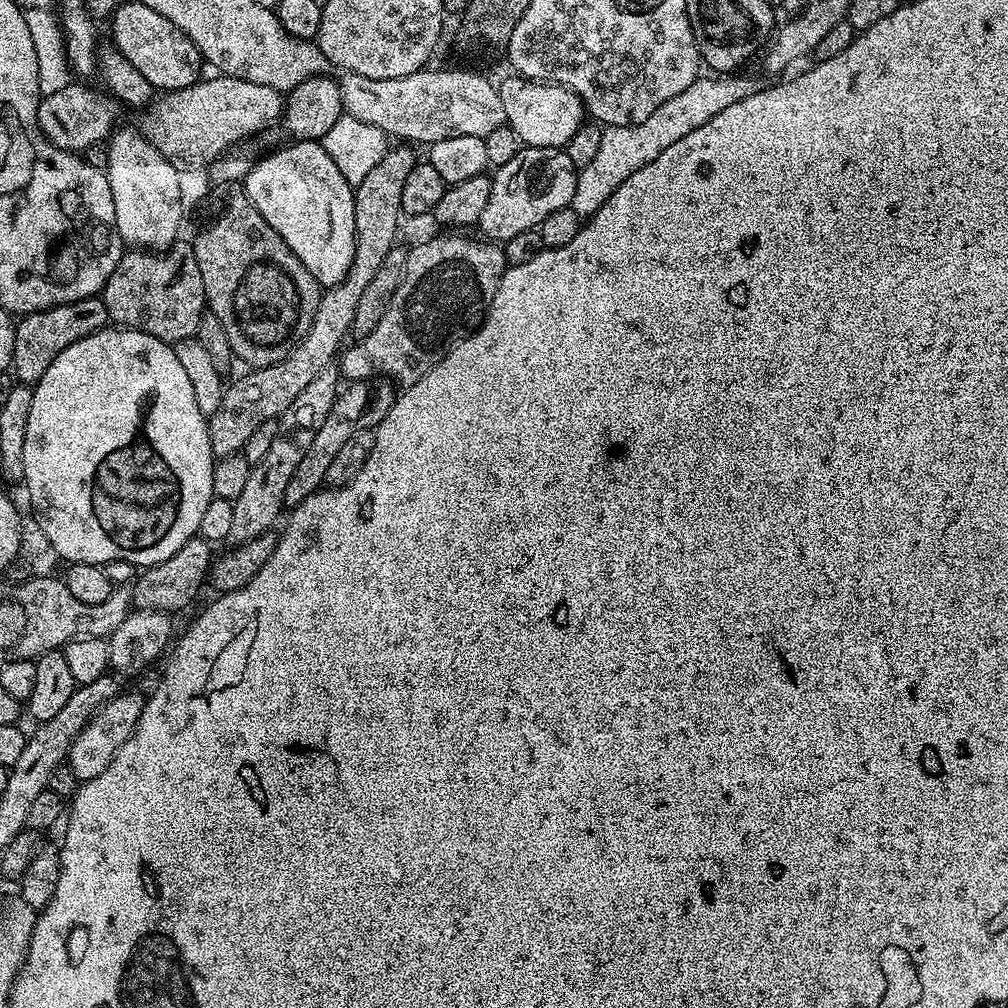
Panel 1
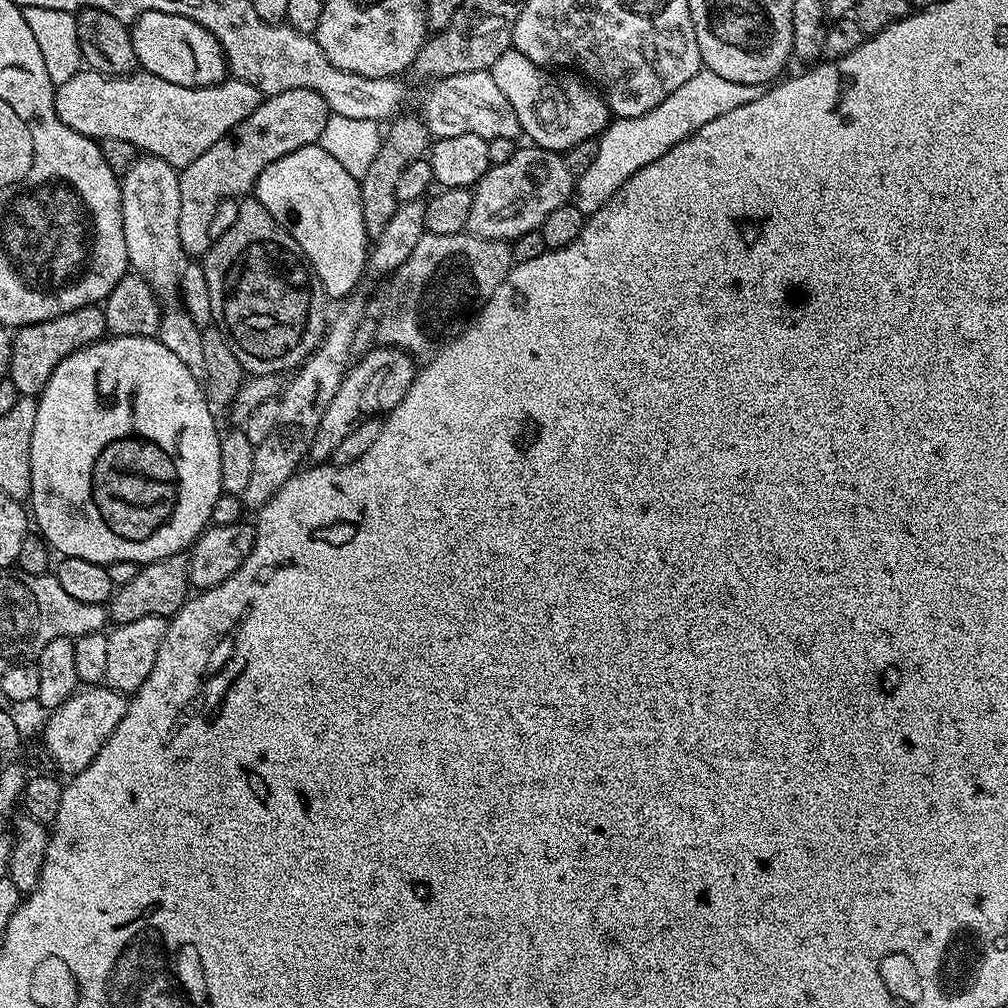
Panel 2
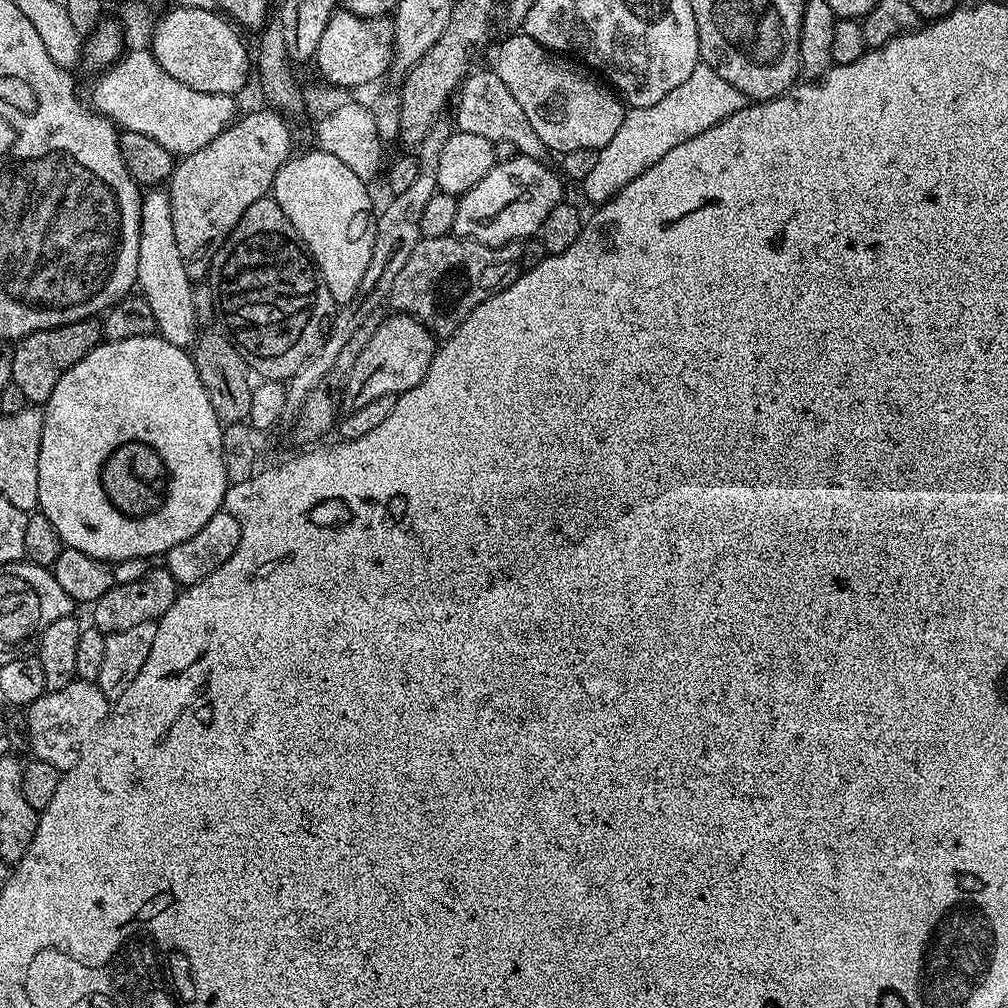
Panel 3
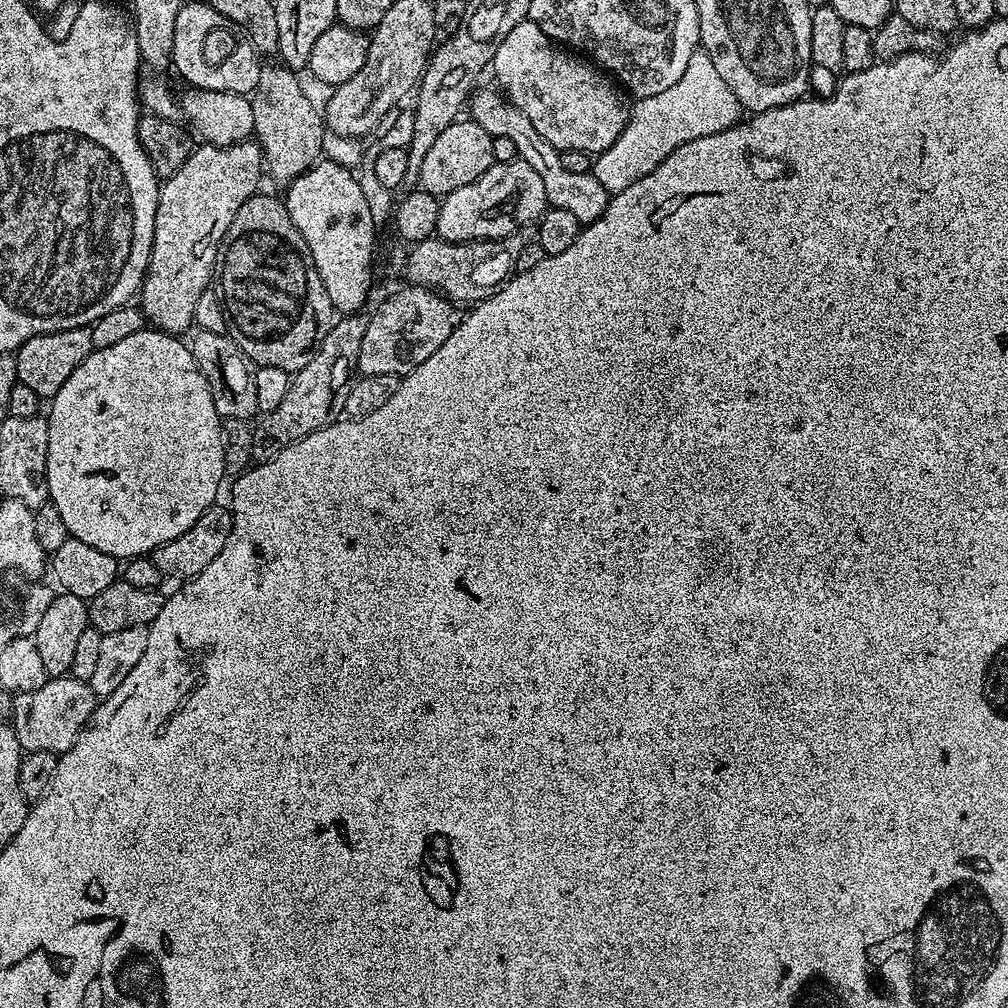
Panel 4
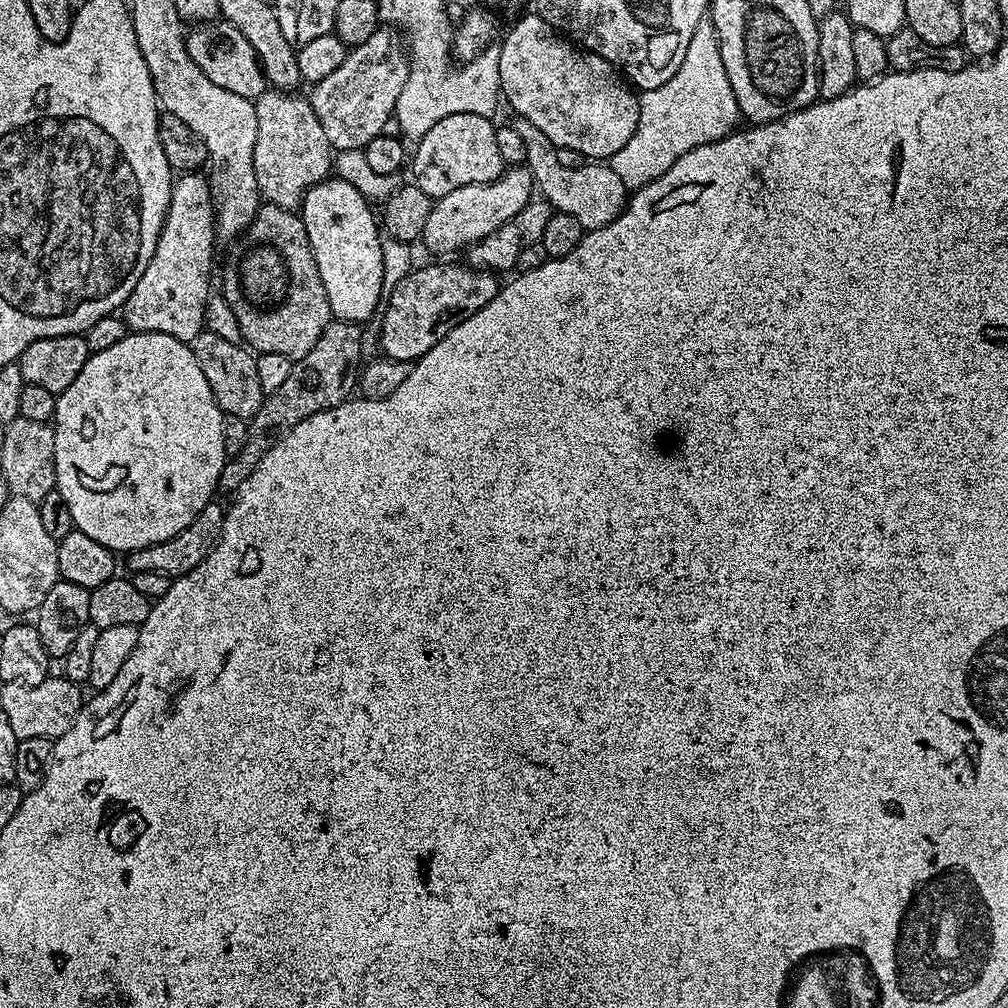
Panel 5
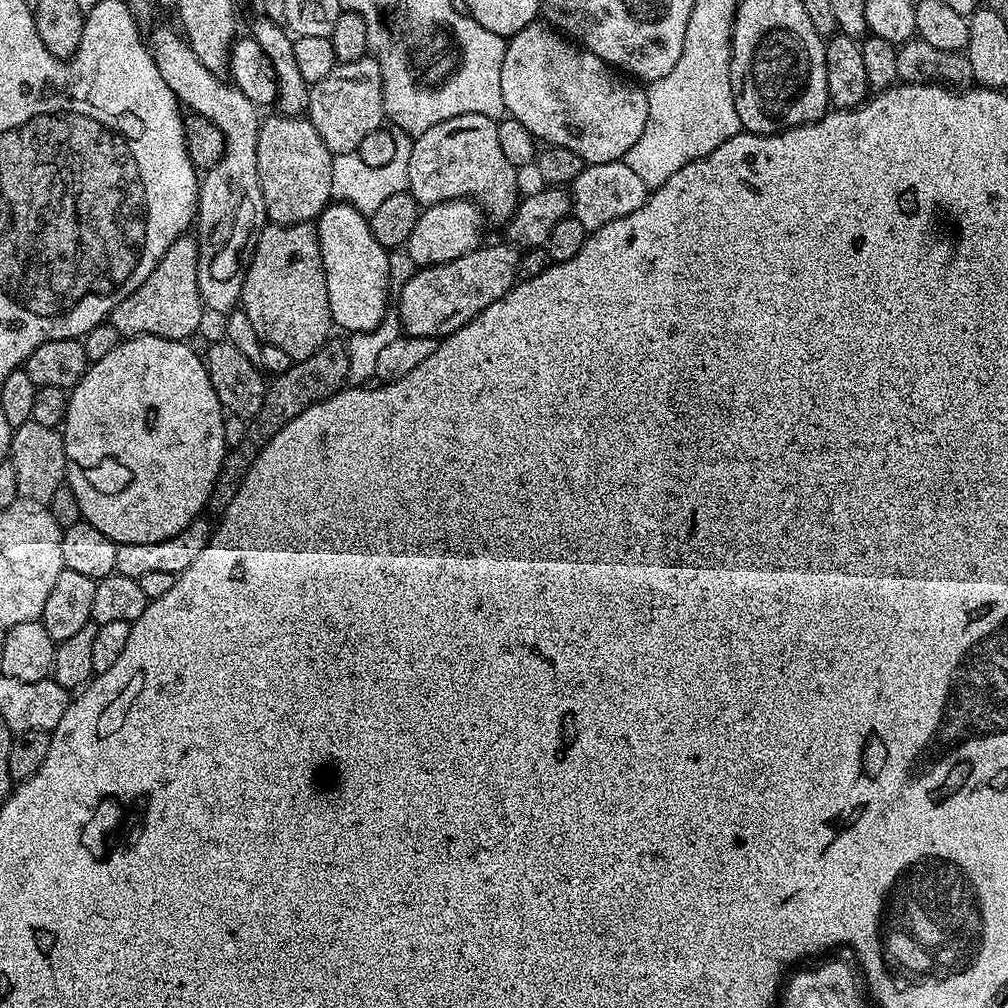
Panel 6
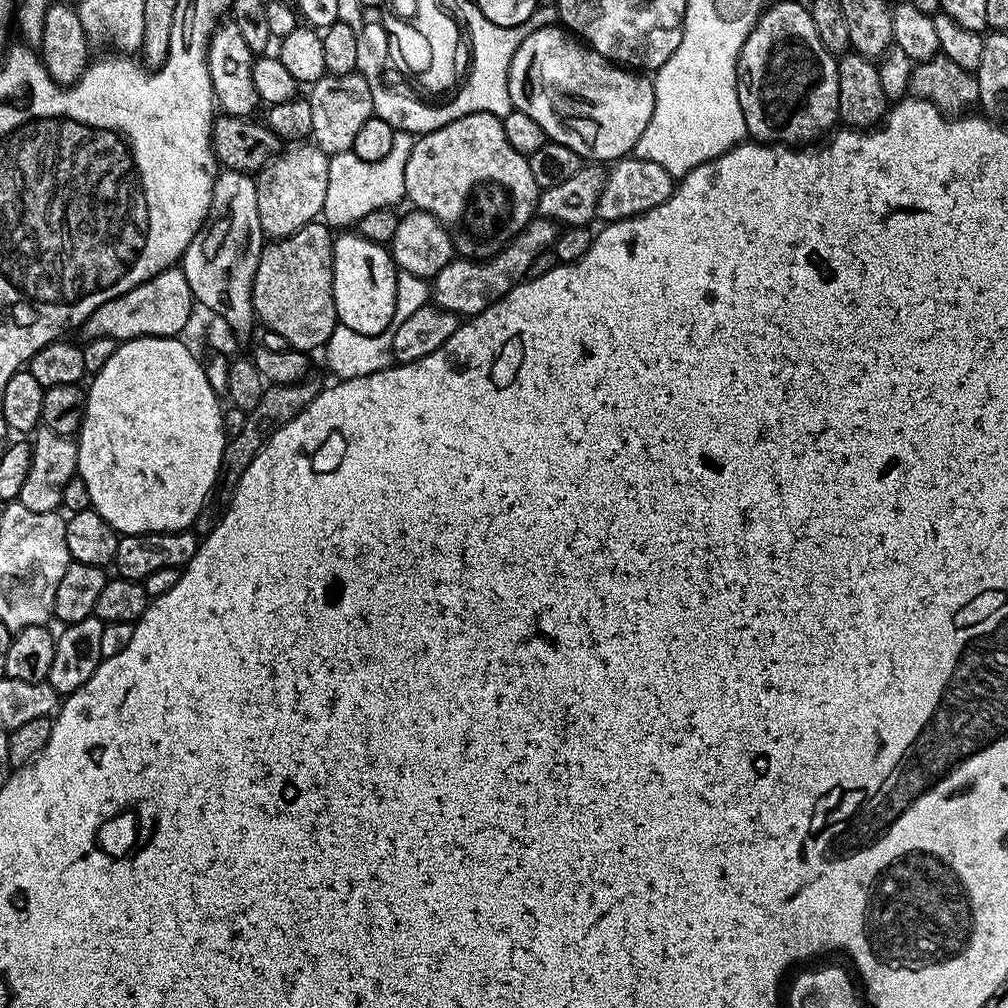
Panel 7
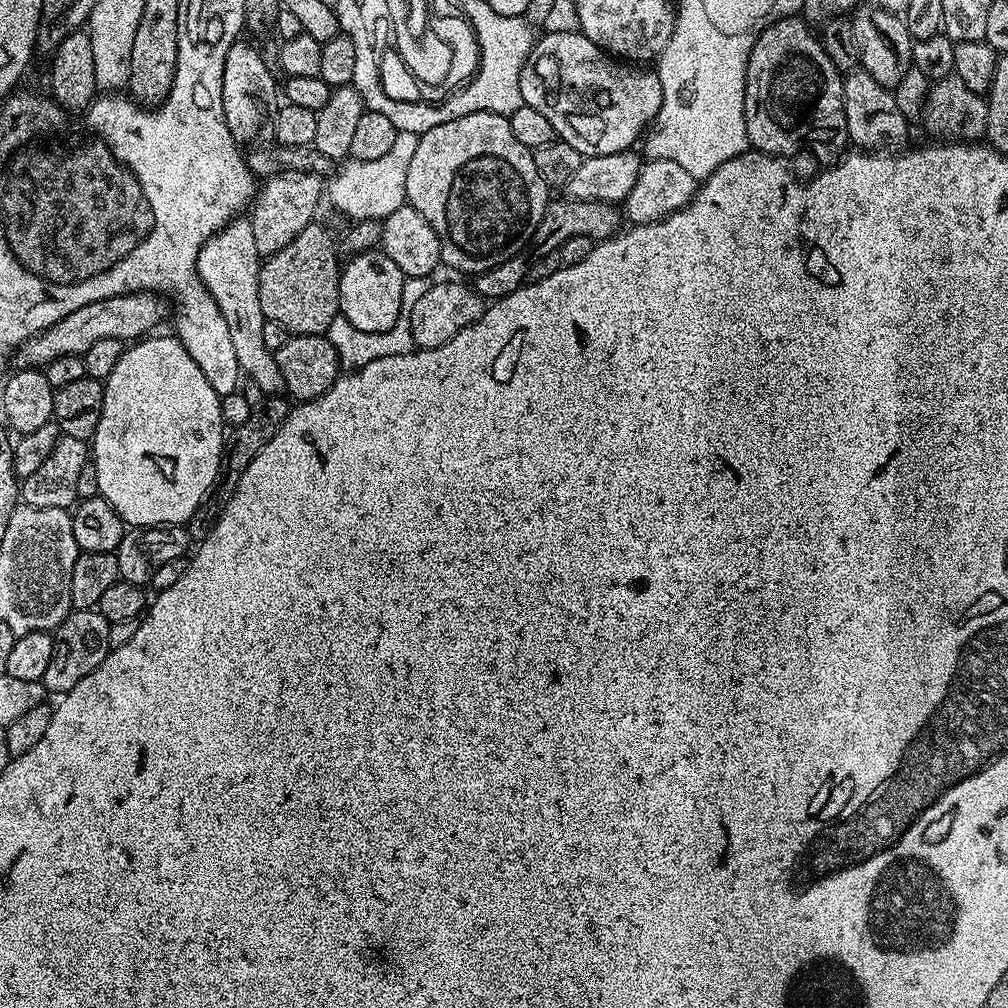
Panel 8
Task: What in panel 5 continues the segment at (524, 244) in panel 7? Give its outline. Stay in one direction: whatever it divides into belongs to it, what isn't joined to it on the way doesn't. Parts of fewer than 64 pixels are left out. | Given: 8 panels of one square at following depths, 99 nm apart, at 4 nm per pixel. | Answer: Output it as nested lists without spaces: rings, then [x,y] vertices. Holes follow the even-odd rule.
[[[436,263],[440,264],[428,264],[425,268],[413,267],[383,305],[378,323],[378,348],[389,360],[419,360],[439,340],[446,338],[454,326],[466,322],[470,314],[478,314],[478,310],[482,310],[482,306],[486,306],[486,302],[490,302],[494,294],[501,290],[501,281],[496,281],[499,280],[497,273],[465,266],[463,263]]]

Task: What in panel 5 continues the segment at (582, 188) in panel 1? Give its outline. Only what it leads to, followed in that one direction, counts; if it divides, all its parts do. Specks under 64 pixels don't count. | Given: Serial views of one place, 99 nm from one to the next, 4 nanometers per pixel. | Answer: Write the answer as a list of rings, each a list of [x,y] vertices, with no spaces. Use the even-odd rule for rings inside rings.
[[[711,23],[700,24],[694,30],[690,46],[686,46],[686,58],[682,58],[682,66],[678,66],[674,78],[662,82],[657,88],[643,89],[638,99],[638,126],[634,134],[630,134],[630,142],[610,157],[614,174],[618,174],[629,190],[646,186],[666,174],[682,154],[729,136],[737,127],[736,120],[741,119],[740,107],[734,98],[734,90],[730,90],[730,78],[726,78],[719,40]]]

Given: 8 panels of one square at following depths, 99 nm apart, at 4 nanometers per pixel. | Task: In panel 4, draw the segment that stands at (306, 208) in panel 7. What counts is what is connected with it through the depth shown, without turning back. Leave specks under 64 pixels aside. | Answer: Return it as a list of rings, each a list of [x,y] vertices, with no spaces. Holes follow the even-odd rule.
[[[265,63],[258,74],[258,86],[250,94],[255,143],[264,154],[267,175],[272,175],[281,186],[291,184],[324,156],[325,118],[321,109],[312,105],[307,90],[296,76],[299,75],[283,63]]]

